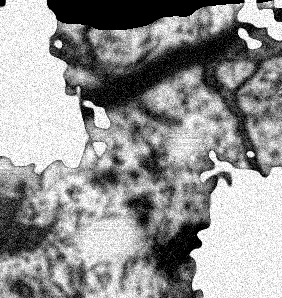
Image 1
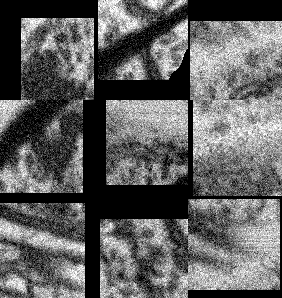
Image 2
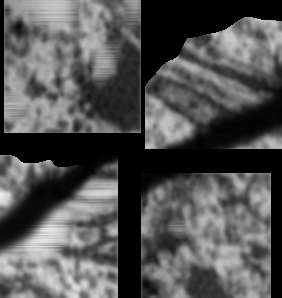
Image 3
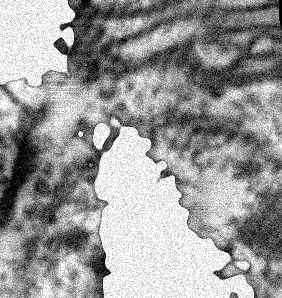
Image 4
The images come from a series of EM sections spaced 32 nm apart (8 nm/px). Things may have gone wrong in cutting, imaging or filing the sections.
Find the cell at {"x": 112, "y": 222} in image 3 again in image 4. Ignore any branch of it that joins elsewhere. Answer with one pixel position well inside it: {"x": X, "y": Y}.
{"x": 267, "y": 44}

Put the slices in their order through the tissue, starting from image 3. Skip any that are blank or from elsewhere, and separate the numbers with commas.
3, 1, 2, 4

